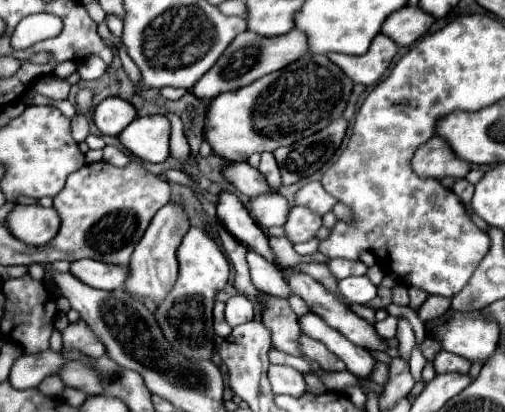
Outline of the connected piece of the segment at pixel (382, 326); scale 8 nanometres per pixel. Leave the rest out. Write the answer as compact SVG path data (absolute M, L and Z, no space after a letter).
M387 317L387 319L383 319L383 321L377 321L375 323L375 329L377 329L377 333L383 337L383 339L391 339L391 337L395 337L395 329L397 329L397 317Z

